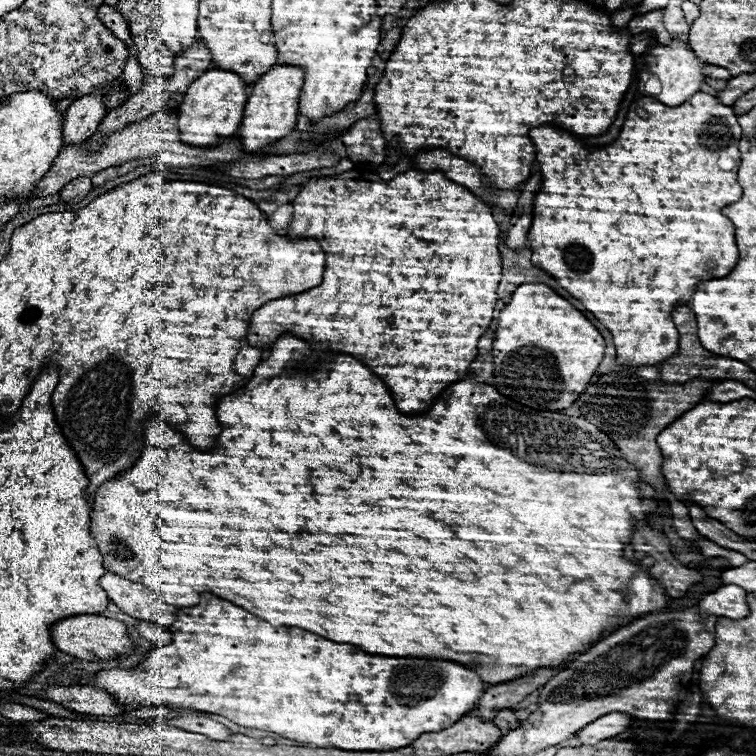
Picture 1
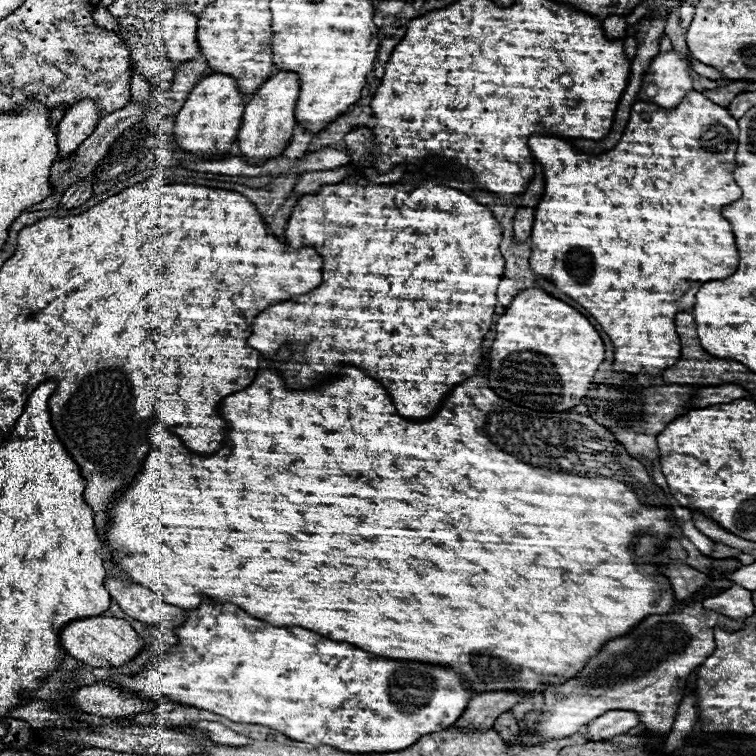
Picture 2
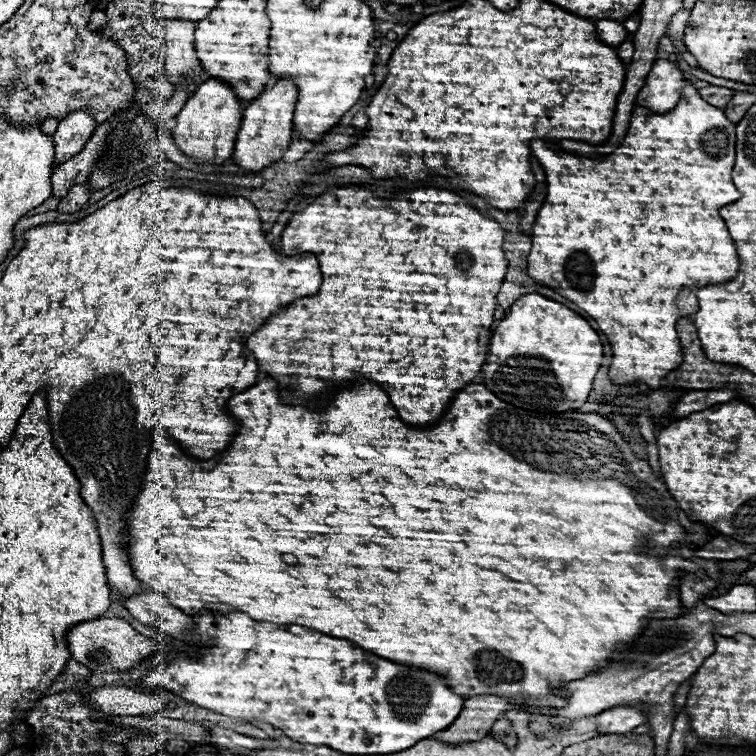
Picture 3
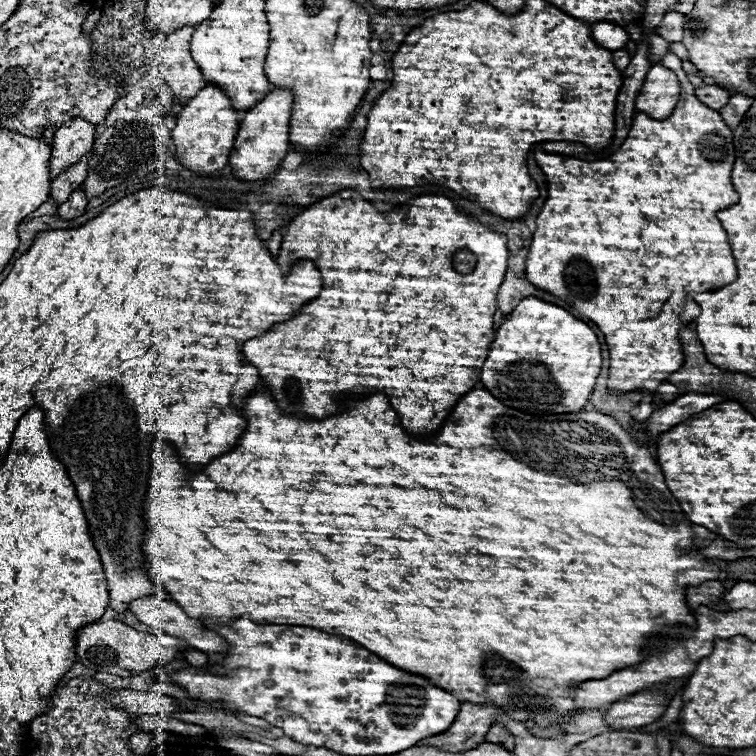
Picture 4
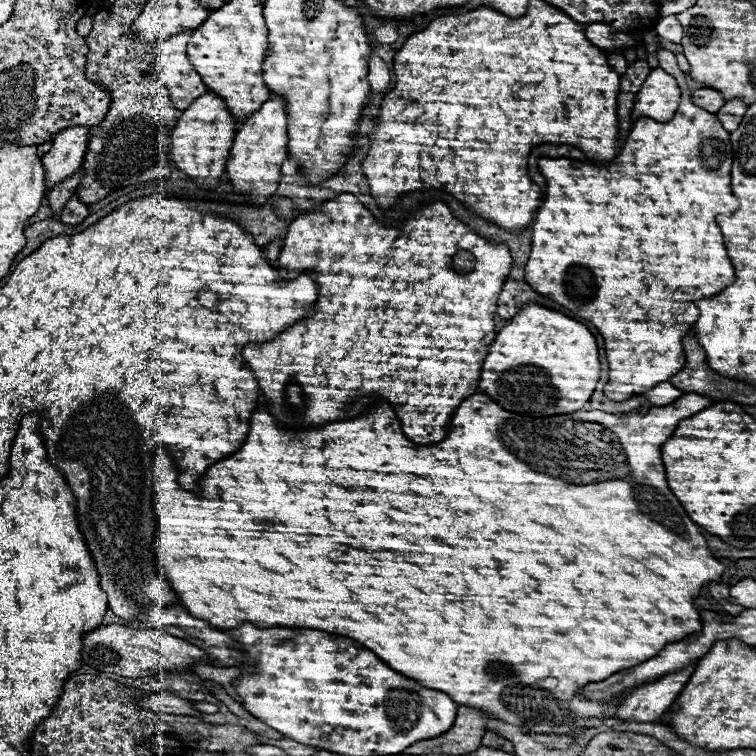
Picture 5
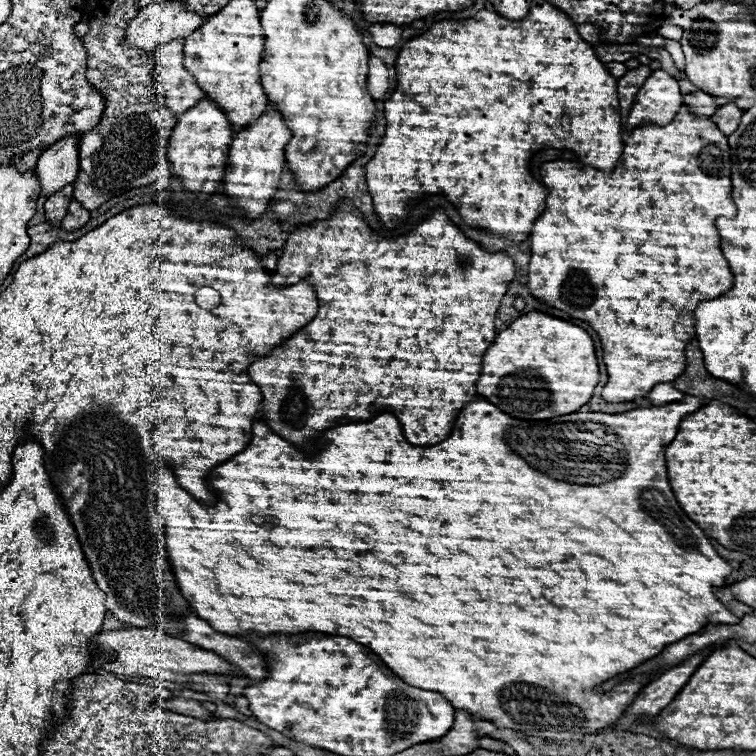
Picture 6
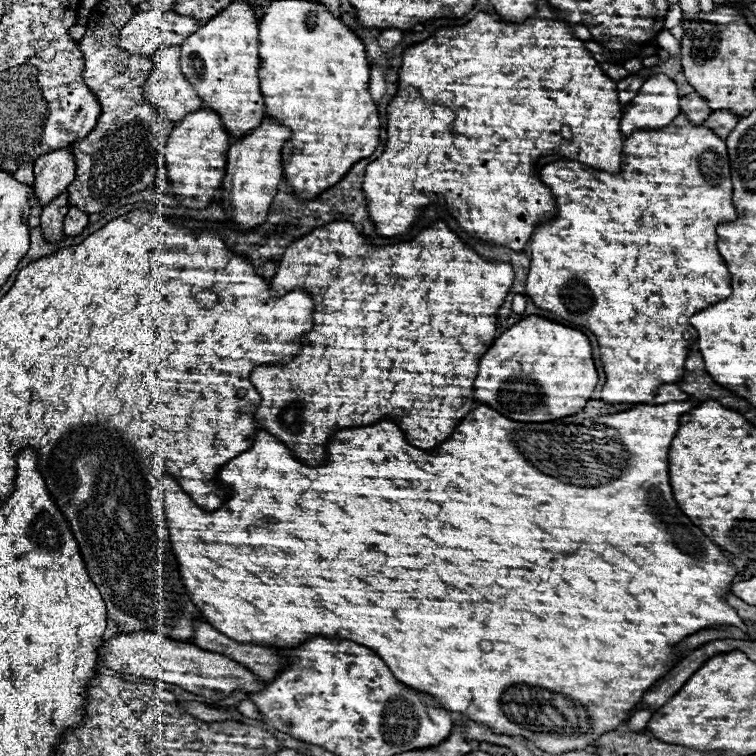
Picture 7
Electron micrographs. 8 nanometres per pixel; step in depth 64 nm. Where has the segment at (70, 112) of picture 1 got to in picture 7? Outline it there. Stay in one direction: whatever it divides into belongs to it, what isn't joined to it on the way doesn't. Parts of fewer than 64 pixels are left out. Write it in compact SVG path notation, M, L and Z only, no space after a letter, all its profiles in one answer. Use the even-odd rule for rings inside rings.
M70 148L54 150L46 156L40 156L34 164L34 192L38 196L38 204L50 204L62 190L68 188L68 184L76 176L76 166L72 154L68 154Z

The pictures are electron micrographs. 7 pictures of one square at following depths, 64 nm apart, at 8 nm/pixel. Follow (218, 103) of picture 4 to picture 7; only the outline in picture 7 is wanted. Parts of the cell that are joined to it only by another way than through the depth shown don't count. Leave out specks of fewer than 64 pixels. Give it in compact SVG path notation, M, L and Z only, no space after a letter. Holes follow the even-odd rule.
M202 108L202 110L198 110L198 112L192 112L192 114L188 114L188 116L186 116L186 118L184 118L184 120L182 120L182 122L178 122L178 124L176 124L176 128L174 128L174 130L172 130L172 134L170 134L170 138L168 138L168 144L166 144L166 146L164 146L164 164L166 164L166 170L168 170L168 180L170 180L170 182L172 182L172 184L179 184L179 185L176 185L176 186L173 186L173 185L172 185L172 184L171 184L171 187L172 187L172 189L171 189L171 190L172 190L172 193L173 193L173 194L174 194L174 195L175 195L175 196L176 196L176 197L177 197L177 198L178 198L178 199L179 199L179 205L181 205L181 206L184 206L184 207L187 207L187 208L194 208L194 209L196 209L196 208L197 208L197 209L204 209L204 208L206 208L206 206L200 206L200 208L198 208L198 207L196 207L196 205L193 205L193 202L194 202L194 200L195 200L195 199L197 199L197 200L199 200L199 201L203 201L203 202L205 202L205 203L208 203L208 202L210 202L210 201L211 201L211 200L212 200L212 199L213 199L213 196L214 196L214 193L215 193L215 190L216 190L216 188L220 188L220 180L222 180L222 178L224 178L224 164L226 164L226 156L228 156L228 148L230 148L230 144L232 144L232 138L230 138L230 134L228 134L228 132L226 132L226 130L224 130L224 126L222 126L222 122L220 122L220 116L218 116L218 114L216 114L216 112L212 112L212 110L206 110L206 108Z

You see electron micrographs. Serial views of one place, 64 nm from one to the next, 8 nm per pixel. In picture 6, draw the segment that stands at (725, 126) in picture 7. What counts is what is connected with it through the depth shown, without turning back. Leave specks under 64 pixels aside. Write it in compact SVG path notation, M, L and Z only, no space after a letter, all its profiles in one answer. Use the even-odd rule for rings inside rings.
M726 104L726 106L718 108L714 112L714 116L710 116L710 120L720 128L720 132L724 136L730 136L738 128L740 118L742 118L742 110L736 108L734 104Z

